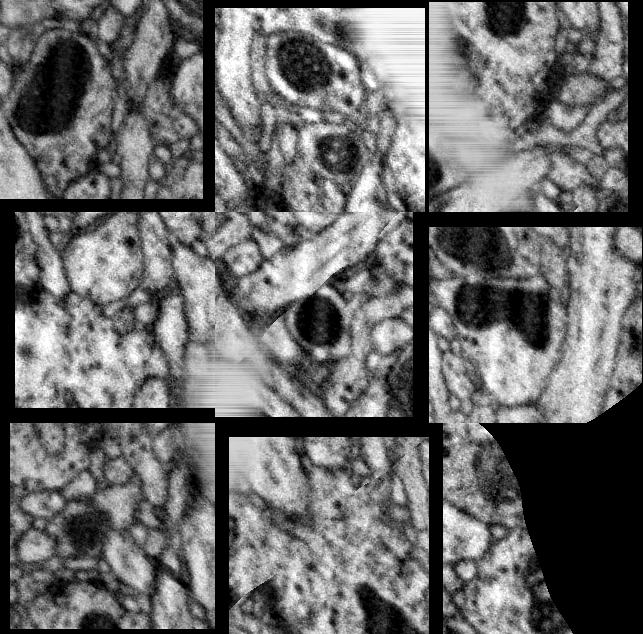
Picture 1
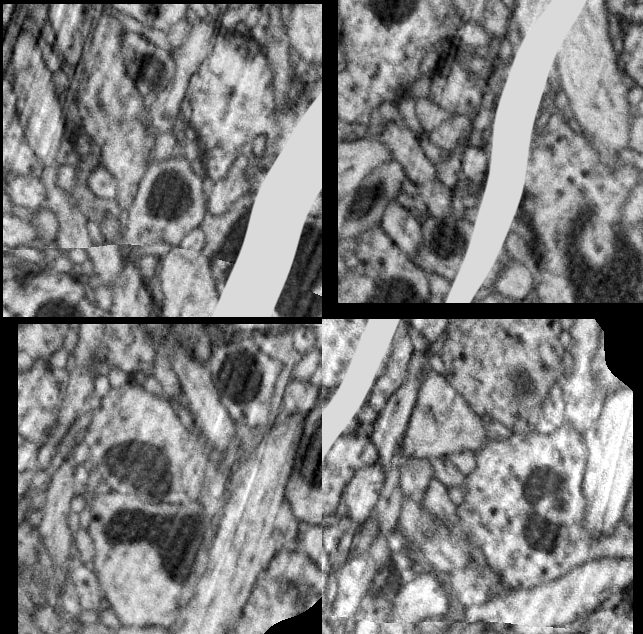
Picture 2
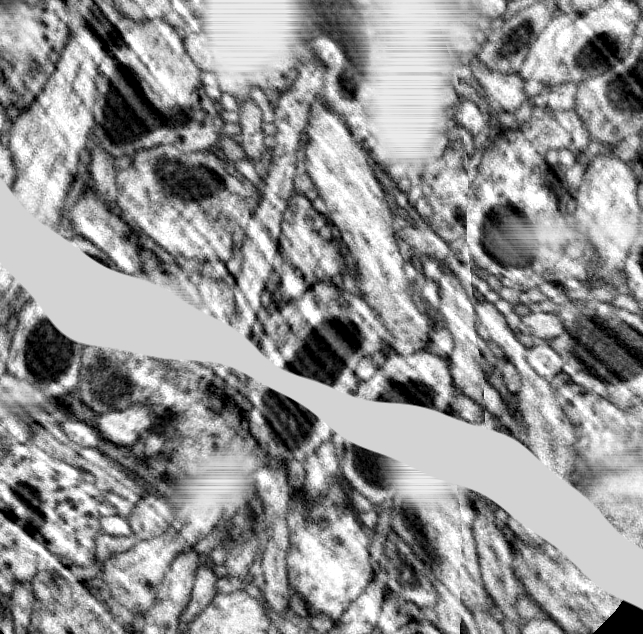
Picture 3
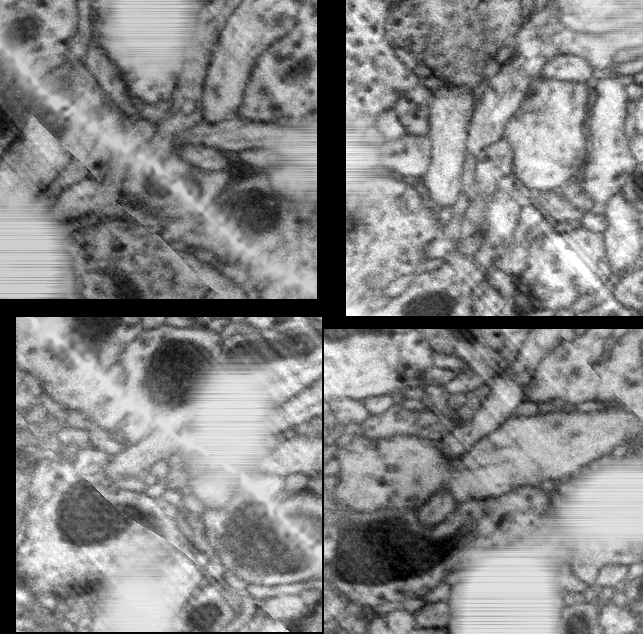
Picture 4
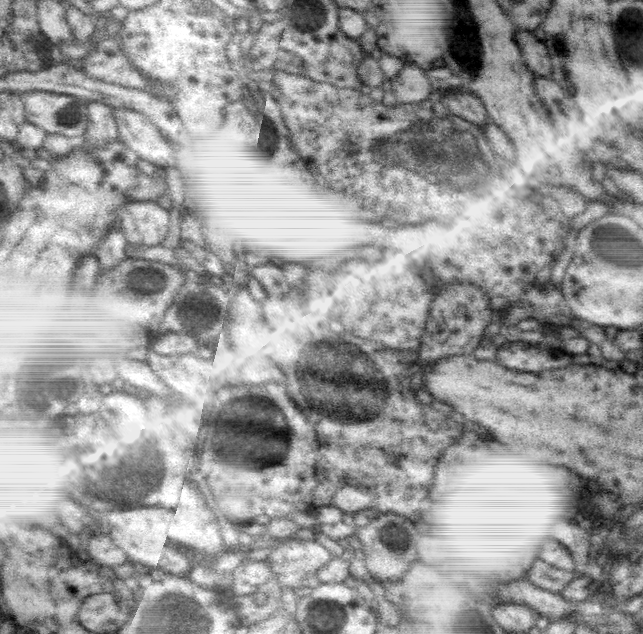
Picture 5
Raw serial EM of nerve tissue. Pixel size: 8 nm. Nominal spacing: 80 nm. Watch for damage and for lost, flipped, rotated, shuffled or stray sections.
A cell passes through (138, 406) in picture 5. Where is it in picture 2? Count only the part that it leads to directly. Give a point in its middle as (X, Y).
(24, 192)

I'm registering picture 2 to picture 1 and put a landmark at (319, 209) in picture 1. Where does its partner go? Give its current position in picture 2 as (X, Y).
(112, 114)

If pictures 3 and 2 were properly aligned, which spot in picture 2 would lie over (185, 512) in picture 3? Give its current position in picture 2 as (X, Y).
(384, 482)

